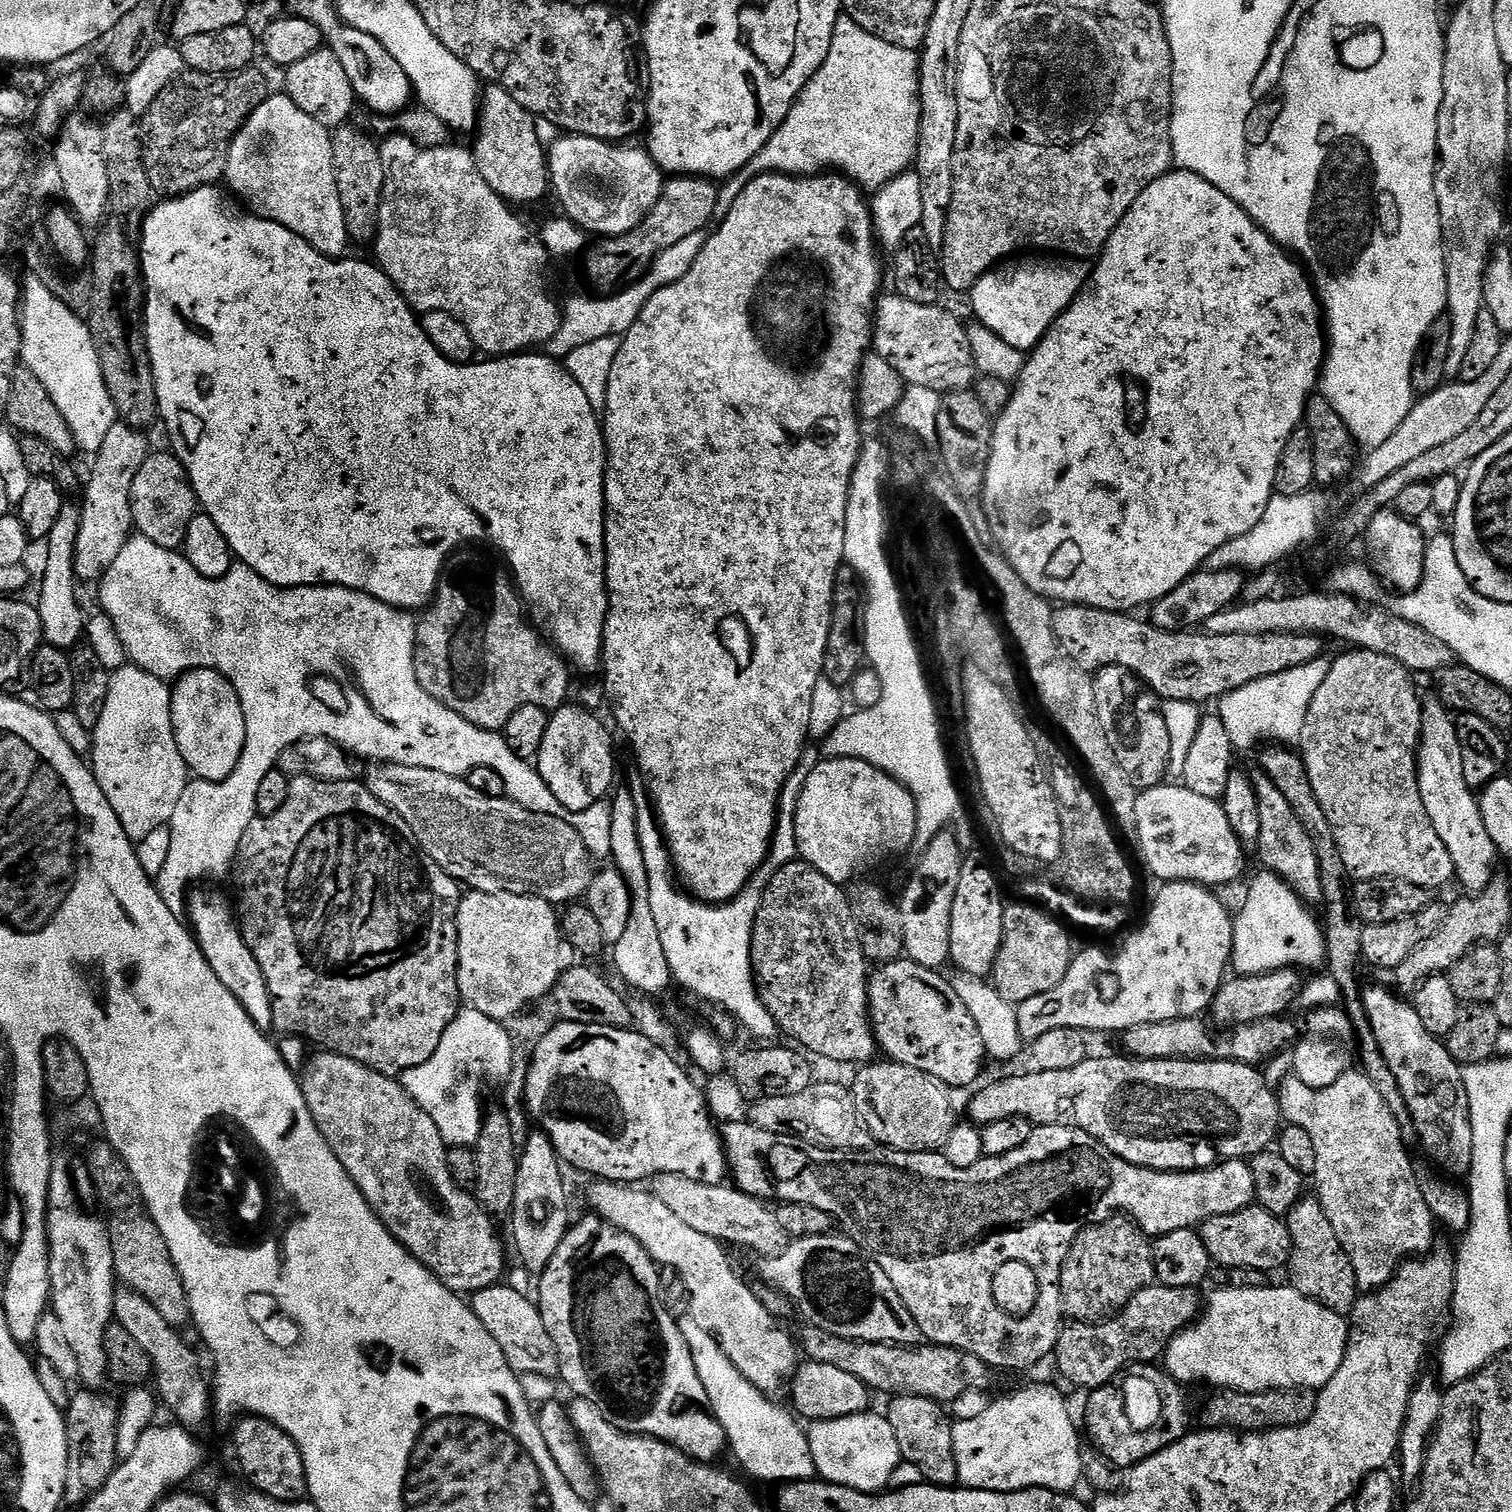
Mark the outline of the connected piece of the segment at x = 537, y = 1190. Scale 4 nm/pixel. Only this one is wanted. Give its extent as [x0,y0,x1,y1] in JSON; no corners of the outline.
[510,1132,572,1276]

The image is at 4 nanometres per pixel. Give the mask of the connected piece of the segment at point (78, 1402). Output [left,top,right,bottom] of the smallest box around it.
[64,1390,120,1506]

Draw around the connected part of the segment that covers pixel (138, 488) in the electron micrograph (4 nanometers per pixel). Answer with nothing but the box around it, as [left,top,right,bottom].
[132,451,198,550]

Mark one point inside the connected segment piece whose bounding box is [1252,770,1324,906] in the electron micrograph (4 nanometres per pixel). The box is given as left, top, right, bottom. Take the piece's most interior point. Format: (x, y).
(1285, 849)

